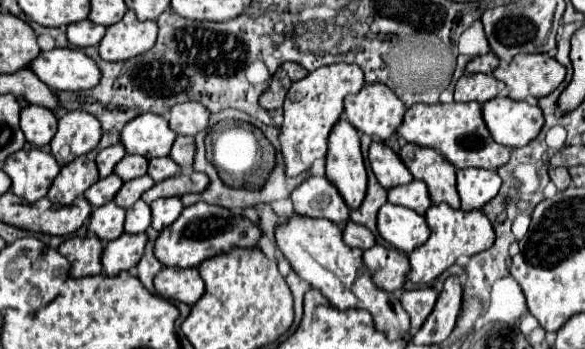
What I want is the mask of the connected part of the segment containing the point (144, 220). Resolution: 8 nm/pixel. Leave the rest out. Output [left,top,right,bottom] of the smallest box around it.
[125,201,151,233]

